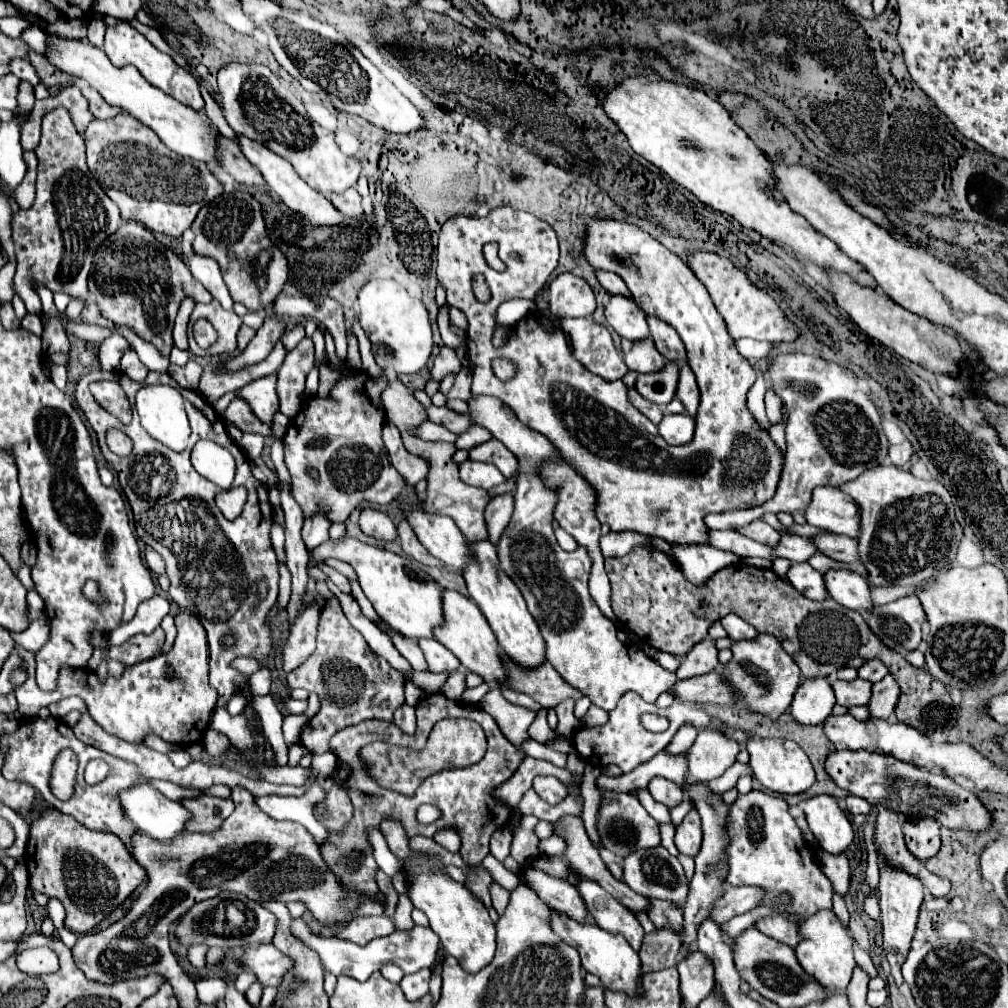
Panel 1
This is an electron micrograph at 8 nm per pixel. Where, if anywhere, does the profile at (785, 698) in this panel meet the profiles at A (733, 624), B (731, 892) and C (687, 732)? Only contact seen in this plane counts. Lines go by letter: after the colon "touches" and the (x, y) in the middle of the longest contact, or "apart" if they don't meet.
A: touches (746, 639)
B: apart
C: apart

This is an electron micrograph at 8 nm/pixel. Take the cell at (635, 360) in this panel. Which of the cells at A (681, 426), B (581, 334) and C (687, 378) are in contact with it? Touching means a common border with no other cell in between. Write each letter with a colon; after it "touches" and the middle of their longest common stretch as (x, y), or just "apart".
A: apart
B: touches (624, 362)
C: apart

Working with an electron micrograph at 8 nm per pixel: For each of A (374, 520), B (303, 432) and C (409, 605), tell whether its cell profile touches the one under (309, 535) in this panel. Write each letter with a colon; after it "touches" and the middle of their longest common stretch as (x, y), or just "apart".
A: apart
B: touches (323, 513)
C: touches (320, 543)

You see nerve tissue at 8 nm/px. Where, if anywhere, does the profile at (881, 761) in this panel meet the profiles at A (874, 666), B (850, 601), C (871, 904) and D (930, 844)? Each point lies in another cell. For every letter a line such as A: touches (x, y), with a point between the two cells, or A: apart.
A: apart
B: apart
C: apart
D: touches (912, 814)

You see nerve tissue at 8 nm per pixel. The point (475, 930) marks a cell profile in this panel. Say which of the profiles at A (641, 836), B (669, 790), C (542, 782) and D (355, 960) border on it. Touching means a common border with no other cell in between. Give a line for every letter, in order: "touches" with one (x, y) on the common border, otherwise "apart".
A: apart
B: apart
C: apart
D: touches (436, 934)

